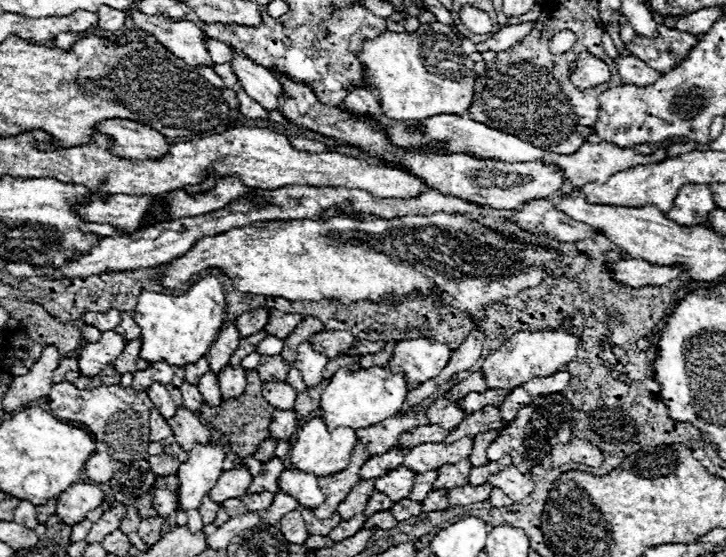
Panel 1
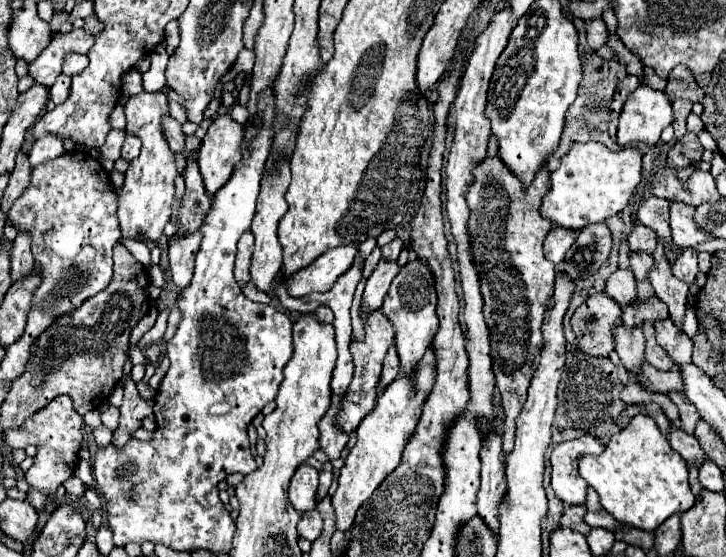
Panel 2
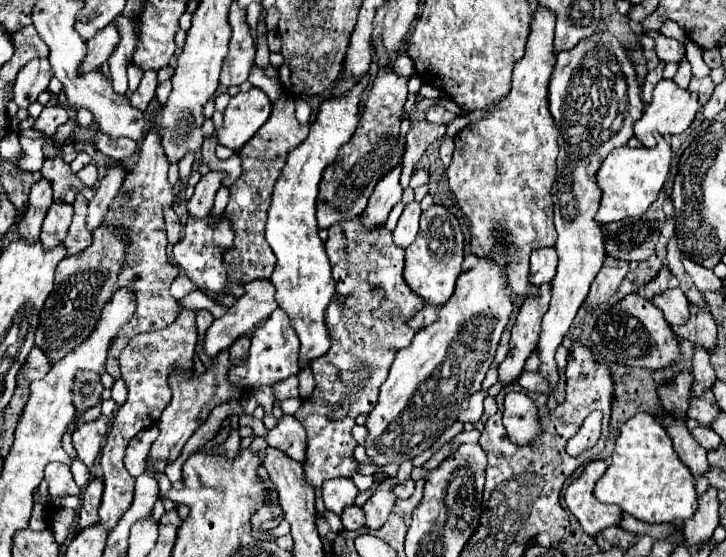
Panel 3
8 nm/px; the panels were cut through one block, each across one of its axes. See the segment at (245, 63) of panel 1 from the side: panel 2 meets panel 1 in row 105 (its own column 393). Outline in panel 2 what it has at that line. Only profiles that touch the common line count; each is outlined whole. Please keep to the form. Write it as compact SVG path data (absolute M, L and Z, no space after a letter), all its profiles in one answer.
M382 258L376 266L376 270L372 272L372 276L368 278L368 284L364 288L364 296L362 296L362 306L368 310L376 310L382 306L382 298L386 296L394 276L398 274L400 266L396 260L388 260Z

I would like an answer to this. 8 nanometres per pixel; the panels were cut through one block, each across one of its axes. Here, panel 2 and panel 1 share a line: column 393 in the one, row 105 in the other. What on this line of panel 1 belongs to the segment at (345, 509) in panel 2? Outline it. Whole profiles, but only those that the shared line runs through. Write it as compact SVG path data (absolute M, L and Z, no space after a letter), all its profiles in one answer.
M440 22L420 24L412 34L384 32L376 40L366 40L358 58L368 66L366 82L380 94L384 114L392 120L420 120L440 114L466 116L474 100L476 72L460 44L450 26Z

